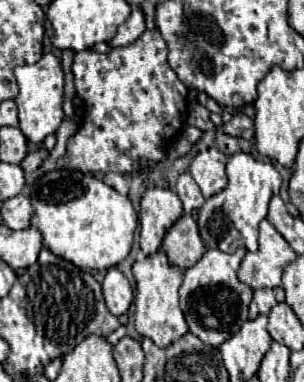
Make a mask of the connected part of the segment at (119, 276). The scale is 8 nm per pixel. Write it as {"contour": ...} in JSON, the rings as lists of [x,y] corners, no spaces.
{"contour":[[[118,268],[108,270],[108,274],[102,282],[102,290],[104,290],[106,306],[114,316],[120,316],[120,314],[128,312],[134,294],[132,294],[130,282],[126,280],[126,276]]]}

